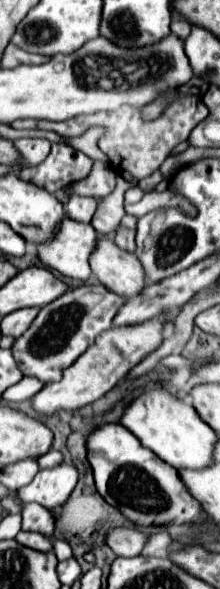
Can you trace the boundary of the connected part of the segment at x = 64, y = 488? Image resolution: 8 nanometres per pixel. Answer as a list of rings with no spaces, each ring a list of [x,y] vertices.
[[[62,461],[56,467],[40,469],[32,479],[32,483],[18,489],[18,495],[24,503],[34,501],[46,509],[52,509],[62,505],[70,497],[76,483],[78,483],[76,465]]]

